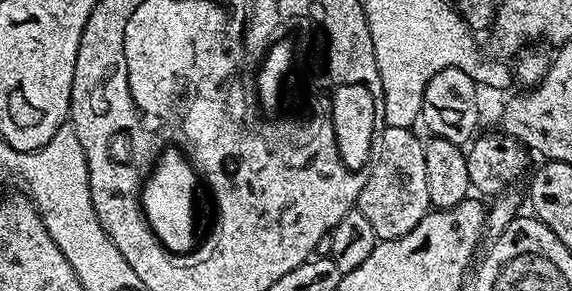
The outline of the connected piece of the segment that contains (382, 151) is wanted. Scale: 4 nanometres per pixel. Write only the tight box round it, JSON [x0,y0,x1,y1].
[355,125,429,241]

